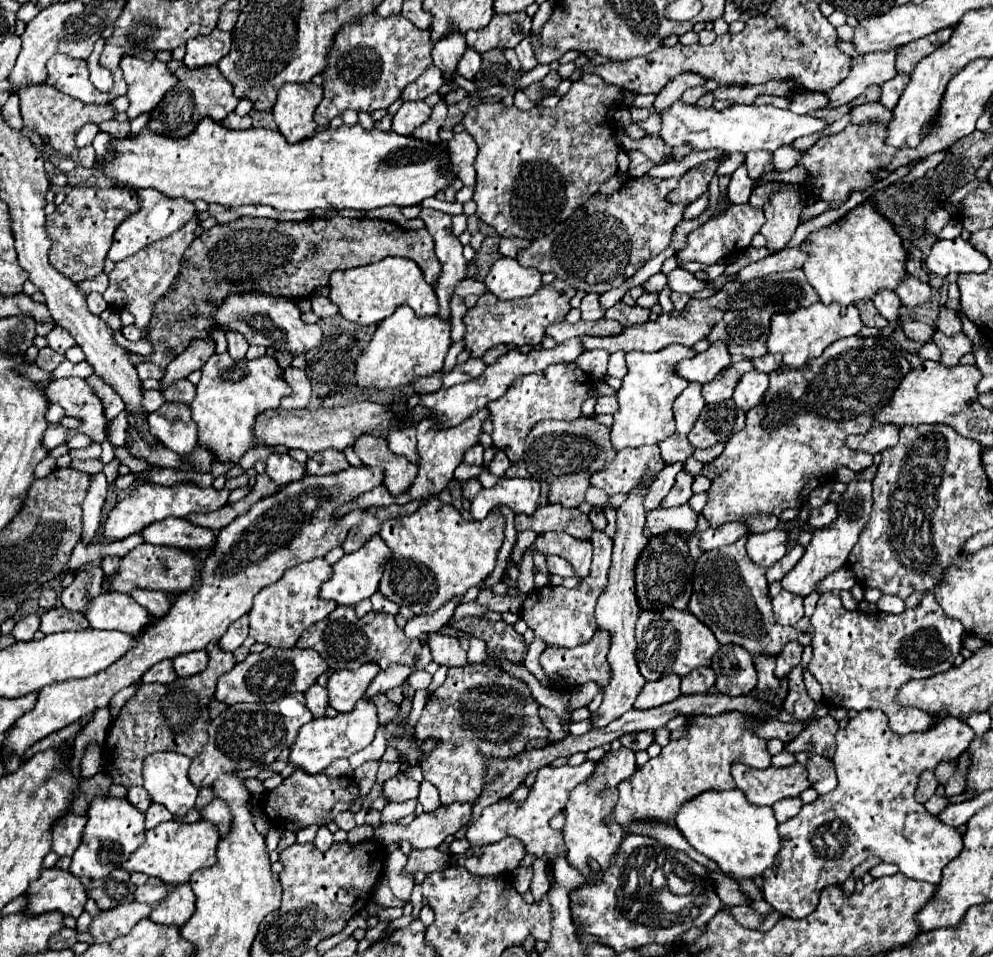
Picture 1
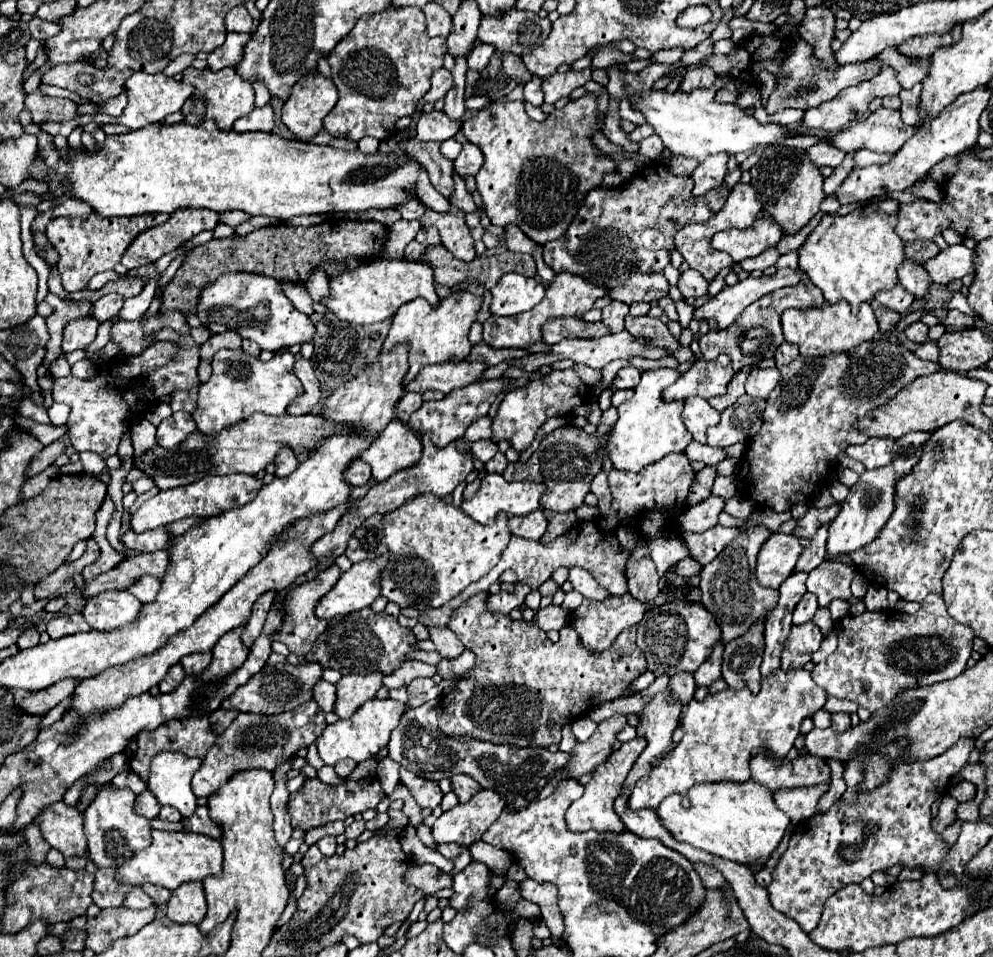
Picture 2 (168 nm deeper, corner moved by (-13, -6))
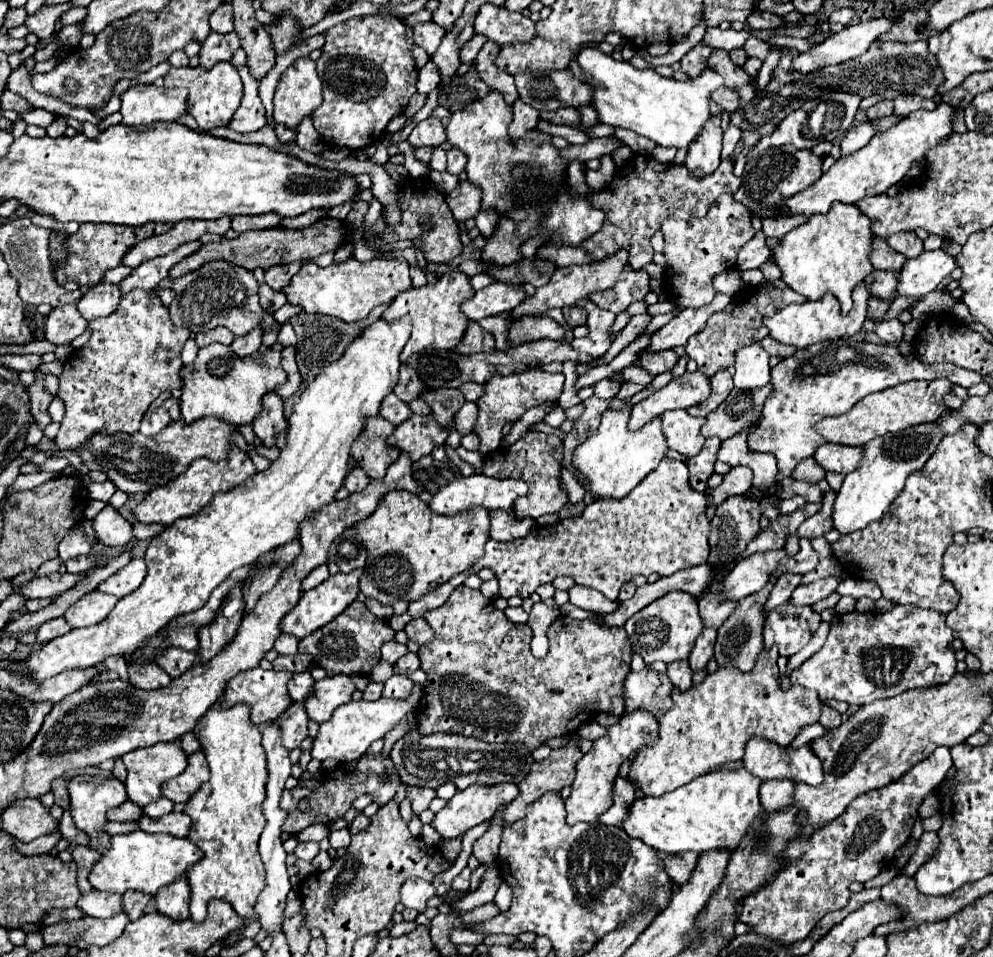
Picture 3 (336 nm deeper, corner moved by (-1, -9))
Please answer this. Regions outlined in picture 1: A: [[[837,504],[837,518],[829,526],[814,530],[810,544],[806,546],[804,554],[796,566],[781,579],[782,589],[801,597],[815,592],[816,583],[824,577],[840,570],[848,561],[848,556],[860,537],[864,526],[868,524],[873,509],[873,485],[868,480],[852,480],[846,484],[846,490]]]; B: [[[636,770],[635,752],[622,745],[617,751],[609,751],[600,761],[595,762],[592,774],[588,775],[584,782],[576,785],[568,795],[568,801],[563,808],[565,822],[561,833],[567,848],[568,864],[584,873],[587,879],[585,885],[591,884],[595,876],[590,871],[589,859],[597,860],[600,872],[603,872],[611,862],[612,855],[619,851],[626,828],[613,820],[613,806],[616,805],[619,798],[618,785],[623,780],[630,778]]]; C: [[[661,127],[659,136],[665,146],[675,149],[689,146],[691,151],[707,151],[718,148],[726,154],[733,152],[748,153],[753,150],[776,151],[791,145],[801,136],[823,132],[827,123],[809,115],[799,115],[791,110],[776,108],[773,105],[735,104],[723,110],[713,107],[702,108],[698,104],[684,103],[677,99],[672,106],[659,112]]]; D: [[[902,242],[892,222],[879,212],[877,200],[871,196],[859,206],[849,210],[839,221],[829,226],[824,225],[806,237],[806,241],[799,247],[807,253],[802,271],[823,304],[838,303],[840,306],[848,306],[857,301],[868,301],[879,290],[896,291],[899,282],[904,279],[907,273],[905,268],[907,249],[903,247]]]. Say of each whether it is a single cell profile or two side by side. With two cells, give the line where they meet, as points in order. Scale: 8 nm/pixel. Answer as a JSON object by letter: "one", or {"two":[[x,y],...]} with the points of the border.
{"A":"one","B":"one","C":"one","D":"one"}

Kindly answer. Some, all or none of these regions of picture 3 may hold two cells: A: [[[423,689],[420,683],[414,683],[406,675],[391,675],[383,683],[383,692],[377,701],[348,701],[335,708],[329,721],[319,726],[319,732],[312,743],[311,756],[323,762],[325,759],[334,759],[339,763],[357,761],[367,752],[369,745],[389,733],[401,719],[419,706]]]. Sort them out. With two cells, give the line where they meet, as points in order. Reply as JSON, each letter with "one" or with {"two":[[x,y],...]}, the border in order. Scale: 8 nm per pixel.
{"A":{"two":[[414,683],[408,694],[402,698],[382,696]]}}

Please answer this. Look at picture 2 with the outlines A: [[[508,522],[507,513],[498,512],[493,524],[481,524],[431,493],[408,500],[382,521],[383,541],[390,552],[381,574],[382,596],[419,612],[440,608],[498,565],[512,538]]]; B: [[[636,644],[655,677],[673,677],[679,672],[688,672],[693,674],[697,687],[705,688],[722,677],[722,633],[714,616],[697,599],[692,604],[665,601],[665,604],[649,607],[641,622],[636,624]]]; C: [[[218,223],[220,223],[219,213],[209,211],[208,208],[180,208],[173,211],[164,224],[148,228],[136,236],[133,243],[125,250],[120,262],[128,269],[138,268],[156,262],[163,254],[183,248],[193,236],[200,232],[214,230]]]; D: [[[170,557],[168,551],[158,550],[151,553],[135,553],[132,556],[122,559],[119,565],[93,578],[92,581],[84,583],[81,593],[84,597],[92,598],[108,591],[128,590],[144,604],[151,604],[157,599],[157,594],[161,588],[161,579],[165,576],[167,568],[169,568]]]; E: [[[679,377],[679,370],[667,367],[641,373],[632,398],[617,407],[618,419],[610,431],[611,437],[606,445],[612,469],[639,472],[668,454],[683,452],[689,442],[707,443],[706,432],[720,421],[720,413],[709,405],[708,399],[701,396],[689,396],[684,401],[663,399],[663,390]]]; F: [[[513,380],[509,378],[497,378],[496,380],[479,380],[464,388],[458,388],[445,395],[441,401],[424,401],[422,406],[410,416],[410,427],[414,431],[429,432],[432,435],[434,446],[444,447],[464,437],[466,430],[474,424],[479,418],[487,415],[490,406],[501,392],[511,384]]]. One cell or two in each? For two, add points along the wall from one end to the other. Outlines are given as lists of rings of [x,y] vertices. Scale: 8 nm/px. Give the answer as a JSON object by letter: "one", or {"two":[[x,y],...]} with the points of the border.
{"A":"one","B":{"two":[[721,641],[712,648],[707,659],[692,673]]},"C":"one","D":{"two":[[160,581],[153,575],[142,575],[127,589]]},"E":{"two":[[684,401],[681,419],[693,440]]},"F":"one"}

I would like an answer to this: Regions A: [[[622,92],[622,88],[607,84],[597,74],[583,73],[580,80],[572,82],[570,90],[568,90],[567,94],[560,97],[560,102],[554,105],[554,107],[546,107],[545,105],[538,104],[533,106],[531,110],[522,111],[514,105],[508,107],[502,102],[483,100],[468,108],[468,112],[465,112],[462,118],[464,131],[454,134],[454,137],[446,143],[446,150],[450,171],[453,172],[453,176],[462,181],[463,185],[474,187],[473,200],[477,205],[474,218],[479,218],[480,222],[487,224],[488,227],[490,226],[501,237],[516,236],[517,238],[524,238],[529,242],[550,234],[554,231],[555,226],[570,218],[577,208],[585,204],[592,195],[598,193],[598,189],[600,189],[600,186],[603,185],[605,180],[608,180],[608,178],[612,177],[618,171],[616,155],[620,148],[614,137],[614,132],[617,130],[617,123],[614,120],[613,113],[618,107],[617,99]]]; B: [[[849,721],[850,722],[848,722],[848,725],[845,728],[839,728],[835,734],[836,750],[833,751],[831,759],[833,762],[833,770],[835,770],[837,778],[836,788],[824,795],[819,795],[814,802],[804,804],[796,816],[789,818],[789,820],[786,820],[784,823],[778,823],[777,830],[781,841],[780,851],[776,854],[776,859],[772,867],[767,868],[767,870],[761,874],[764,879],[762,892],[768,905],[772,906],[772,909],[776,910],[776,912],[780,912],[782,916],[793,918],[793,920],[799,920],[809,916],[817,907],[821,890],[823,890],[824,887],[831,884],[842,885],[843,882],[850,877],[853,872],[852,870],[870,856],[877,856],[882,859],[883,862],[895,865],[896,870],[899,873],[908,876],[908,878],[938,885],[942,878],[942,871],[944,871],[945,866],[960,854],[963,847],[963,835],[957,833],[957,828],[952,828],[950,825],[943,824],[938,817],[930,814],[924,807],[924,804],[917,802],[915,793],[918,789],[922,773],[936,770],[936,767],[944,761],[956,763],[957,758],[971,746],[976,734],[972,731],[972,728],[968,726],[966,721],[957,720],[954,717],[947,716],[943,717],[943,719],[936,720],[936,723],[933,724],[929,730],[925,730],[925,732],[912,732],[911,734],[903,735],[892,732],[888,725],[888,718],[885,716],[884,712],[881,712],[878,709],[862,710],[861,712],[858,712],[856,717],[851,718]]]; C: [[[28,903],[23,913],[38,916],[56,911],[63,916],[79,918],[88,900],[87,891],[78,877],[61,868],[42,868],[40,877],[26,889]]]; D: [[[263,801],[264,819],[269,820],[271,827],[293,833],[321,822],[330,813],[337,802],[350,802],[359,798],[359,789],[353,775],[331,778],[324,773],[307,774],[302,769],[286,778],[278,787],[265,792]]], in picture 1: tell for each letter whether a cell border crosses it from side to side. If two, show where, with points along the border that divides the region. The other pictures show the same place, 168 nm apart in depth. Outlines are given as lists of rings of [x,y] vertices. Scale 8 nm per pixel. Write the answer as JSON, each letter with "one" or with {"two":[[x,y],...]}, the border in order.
{"A":{"two":[[464,131],[473,139],[477,147],[472,164],[475,171],[474,187]]},"B":"one","C":"one","D":"one"}

